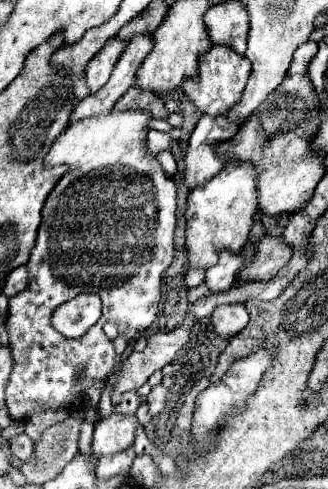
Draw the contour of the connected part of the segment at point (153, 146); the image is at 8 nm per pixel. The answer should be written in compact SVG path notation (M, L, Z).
M149 130L149 138L147 138L147 146L149 152L155 156L163 150L169 150L169 134L165 132L157 132L157 130Z

